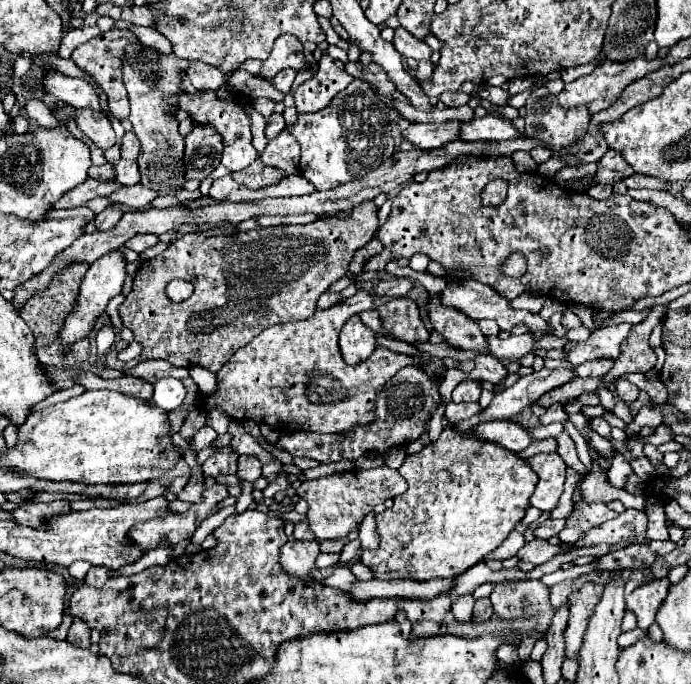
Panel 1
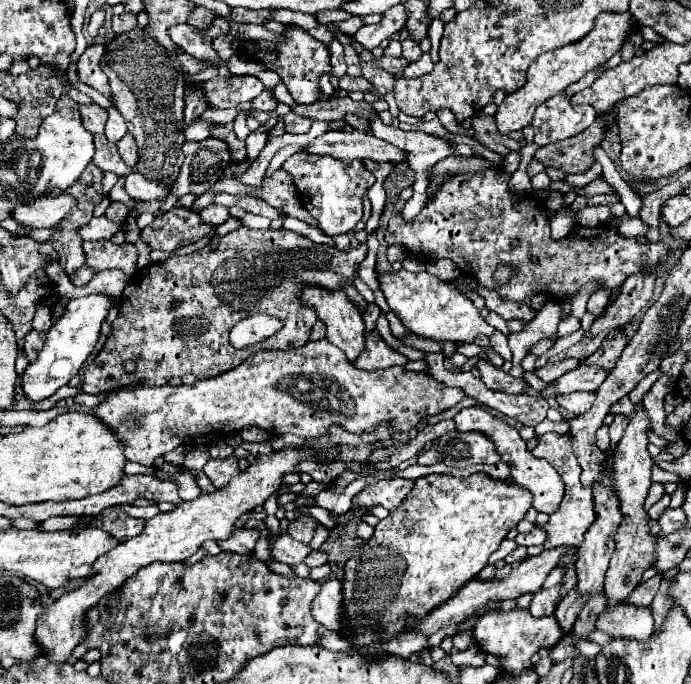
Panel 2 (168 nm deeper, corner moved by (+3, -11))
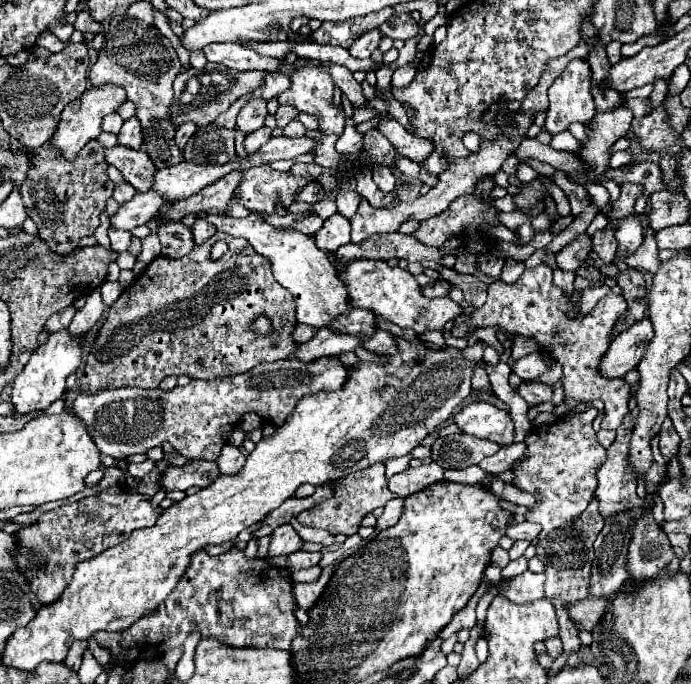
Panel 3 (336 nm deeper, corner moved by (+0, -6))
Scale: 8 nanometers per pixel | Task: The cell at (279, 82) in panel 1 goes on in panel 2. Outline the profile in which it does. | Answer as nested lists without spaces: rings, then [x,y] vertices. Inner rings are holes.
[[[267,88],[267,90],[261,92],[251,104],[253,104],[253,108],[257,108],[257,110],[267,110],[267,112],[271,112],[271,110],[277,108],[279,100],[277,100],[277,96],[273,94],[273,90]]]

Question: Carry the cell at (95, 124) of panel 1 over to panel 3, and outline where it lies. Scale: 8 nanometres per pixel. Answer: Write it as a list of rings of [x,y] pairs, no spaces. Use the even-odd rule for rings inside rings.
[[[114,145],[112,149],[106,149],[106,163],[114,165],[136,191],[146,193],[152,189],[156,167],[144,151]]]

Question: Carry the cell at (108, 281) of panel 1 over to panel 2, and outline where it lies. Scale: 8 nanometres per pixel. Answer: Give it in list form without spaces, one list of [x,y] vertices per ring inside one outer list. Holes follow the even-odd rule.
[[[89,294],[83,296],[79,300],[71,300],[67,304],[65,314],[59,318],[59,322],[55,322],[49,332],[47,332],[47,340],[43,350],[39,352],[39,358],[27,366],[27,370],[23,372],[23,390],[25,396],[33,402],[39,402],[43,398],[49,398],[57,388],[65,386],[83,366],[83,362],[87,360],[87,356],[93,352],[97,338],[99,338],[99,330],[101,324],[107,316],[107,312],[111,310],[113,302],[111,296],[107,294]]]

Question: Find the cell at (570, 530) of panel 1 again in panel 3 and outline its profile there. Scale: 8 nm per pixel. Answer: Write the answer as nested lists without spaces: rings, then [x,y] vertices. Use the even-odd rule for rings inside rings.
[[[588,407],[576,415],[556,419],[548,425],[548,429],[532,429],[524,439],[524,455],[512,465],[516,475],[514,485],[536,497],[536,505],[528,509],[526,519],[542,525],[542,537],[562,523],[574,521],[594,497],[598,485],[596,471],[606,461],[606,449],[596,441],[596,431],[592,429],[596,415],[598,409]]]

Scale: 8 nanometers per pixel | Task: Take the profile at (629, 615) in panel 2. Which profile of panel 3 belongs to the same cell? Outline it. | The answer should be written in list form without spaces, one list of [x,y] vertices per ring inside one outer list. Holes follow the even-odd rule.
[[[590,595],[582,601],[566,603],[566,611],[570,615],[570,621],[578,629],[586,629],[586,631],[594,629],[594,625],[602,619],[606,609],[610,609],[610,601],[608,599],[598,599],[594,595]]]

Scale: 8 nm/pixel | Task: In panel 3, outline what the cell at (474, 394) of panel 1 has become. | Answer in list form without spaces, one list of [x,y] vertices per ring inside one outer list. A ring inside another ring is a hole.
[[[474,401],[454,415],[454,423],[456,419],[464,433],[490,439],[498,445],[510,445],[514,439],[514,425],[508,411],[502,411],[492,403]]]

